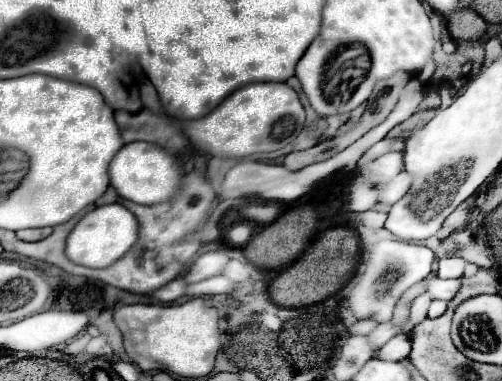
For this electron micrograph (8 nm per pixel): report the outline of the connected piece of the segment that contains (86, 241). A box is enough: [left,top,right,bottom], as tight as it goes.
[65,203,139,269]

